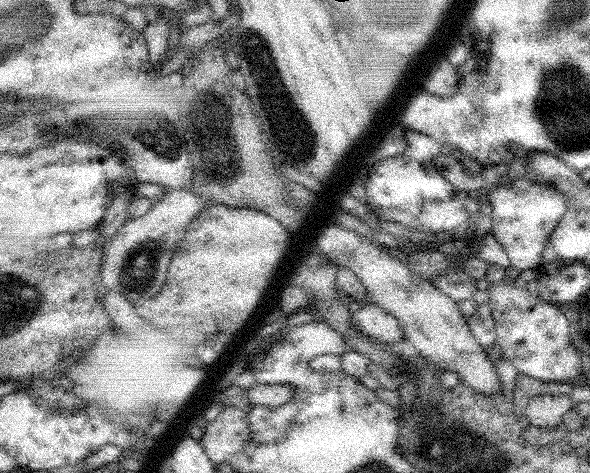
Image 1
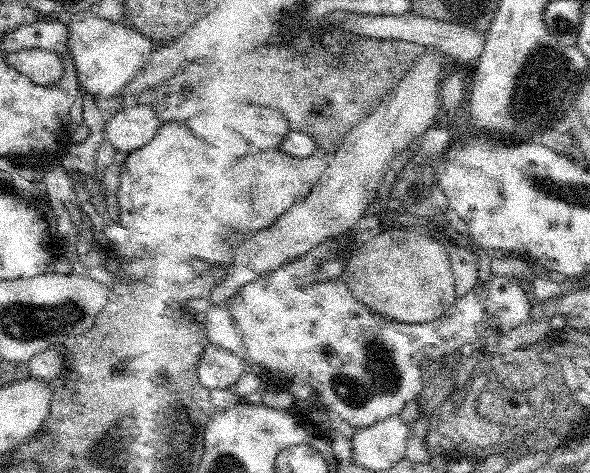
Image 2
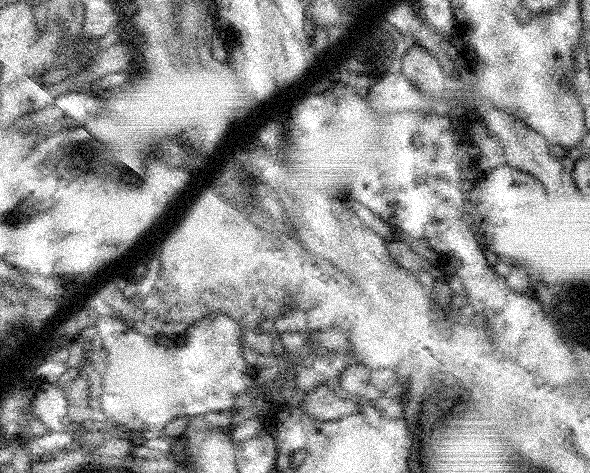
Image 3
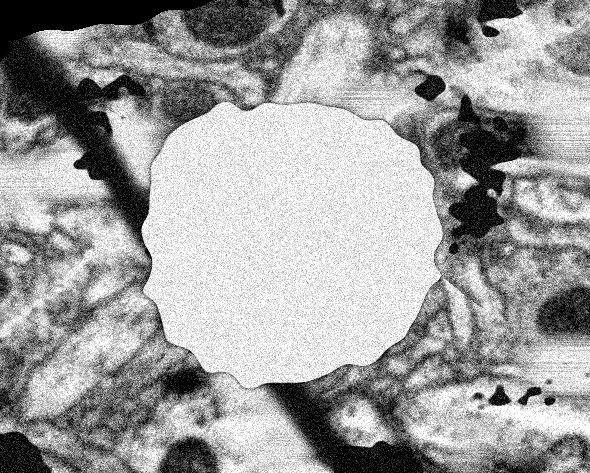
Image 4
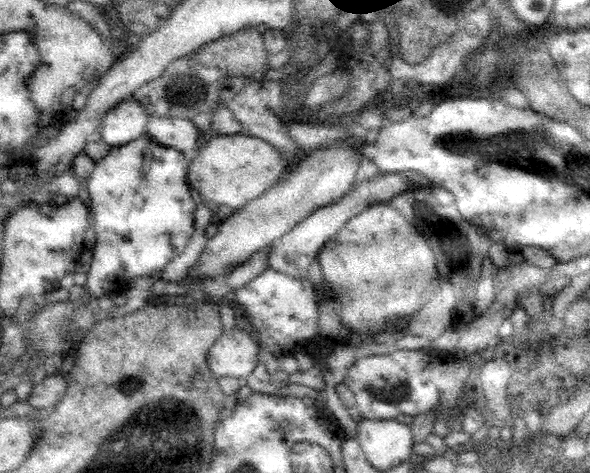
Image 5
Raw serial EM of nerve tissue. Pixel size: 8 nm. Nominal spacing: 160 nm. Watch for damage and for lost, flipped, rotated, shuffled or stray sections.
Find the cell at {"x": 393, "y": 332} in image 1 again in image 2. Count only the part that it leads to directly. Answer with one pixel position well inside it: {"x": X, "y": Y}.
{"x": 218, "y": 369}

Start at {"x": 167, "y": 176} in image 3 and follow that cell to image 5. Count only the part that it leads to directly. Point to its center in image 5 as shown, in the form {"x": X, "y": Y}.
{"x": 290, "y": 256}

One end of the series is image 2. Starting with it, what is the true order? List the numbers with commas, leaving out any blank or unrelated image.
2, 5, 3, 1, 4

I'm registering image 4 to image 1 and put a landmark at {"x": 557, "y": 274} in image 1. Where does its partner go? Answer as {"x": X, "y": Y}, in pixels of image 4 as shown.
{"x": 31, "y": 249}

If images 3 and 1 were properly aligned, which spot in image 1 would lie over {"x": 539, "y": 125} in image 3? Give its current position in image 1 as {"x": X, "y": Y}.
{"x": 557, "y": 143}

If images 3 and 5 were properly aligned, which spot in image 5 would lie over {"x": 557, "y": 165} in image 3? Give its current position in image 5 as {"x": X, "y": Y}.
{"x": 2, "y": 188}

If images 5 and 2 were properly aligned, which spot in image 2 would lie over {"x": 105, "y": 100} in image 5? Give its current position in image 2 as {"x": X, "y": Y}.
{"x": 123, "y": 96}

